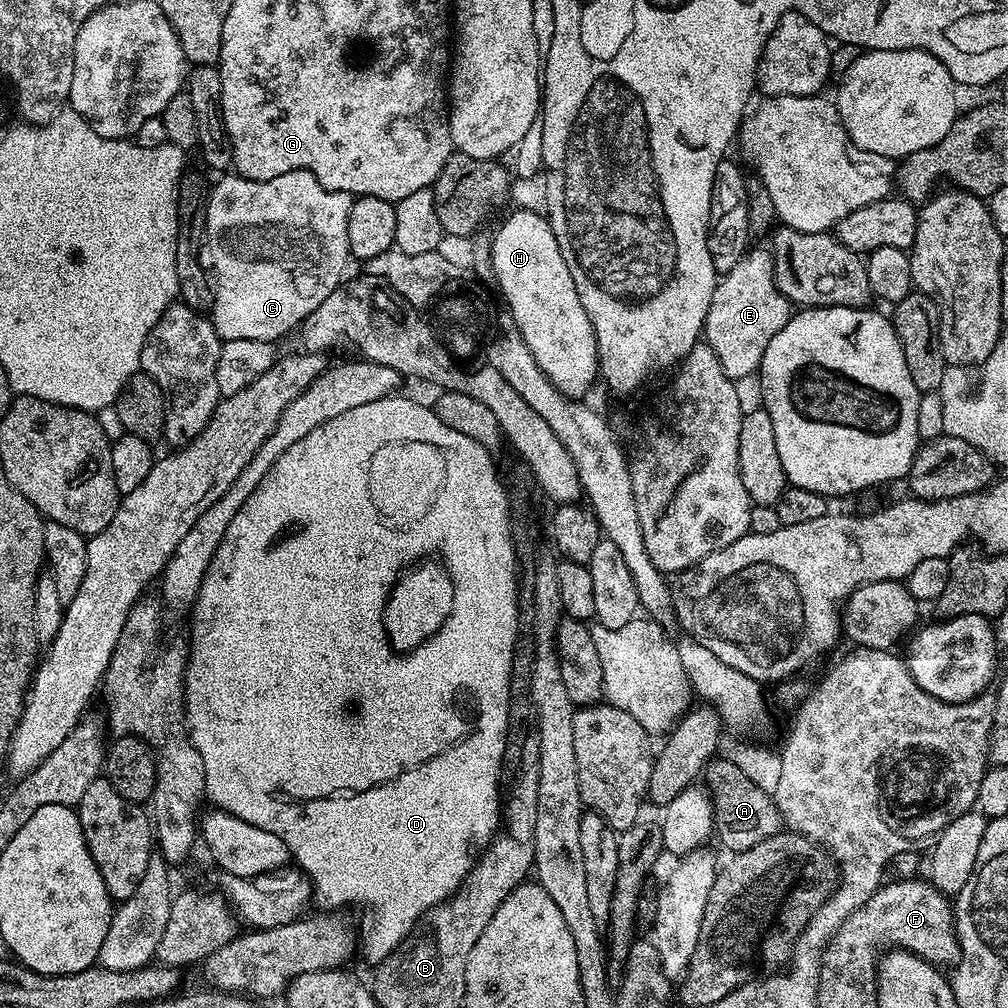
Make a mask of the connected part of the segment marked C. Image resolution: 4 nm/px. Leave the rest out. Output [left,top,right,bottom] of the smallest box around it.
[204,172,354,342]

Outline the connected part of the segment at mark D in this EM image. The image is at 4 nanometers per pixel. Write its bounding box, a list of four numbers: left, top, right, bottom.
[184,520,520,966]

